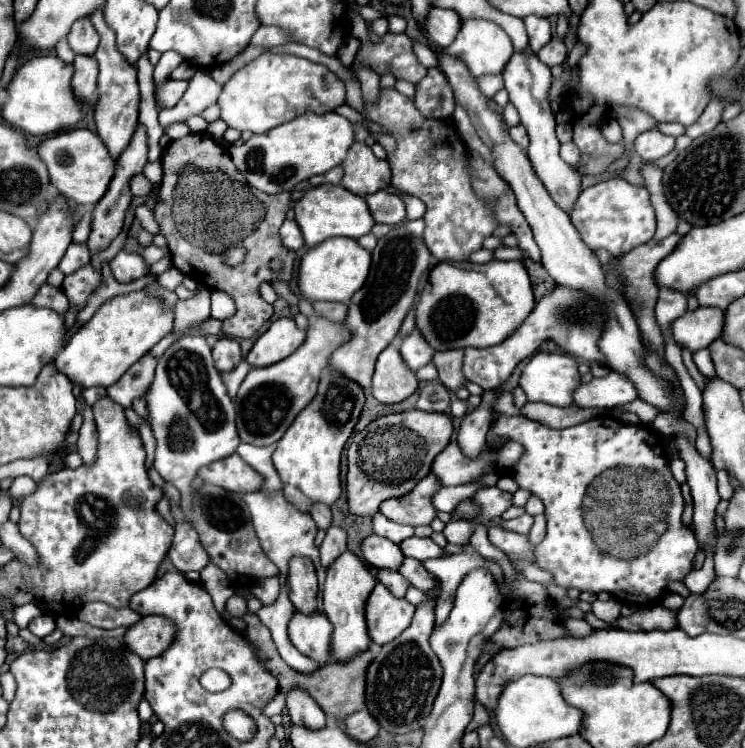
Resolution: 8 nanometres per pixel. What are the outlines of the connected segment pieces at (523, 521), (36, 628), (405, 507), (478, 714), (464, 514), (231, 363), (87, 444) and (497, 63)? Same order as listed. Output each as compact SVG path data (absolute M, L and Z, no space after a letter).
M522 515L522 517L518 517L518 519L512 519L512 521L504 521L504 519L494 519L492 523L500 523L504 529L510 529L510 531L516 531L516 533L522 533L522 535L528 535L530 533L530 527L532 527L532 521L534 521L534 517L530 517L530 515Z
M38 615L38 617L34 617L32 621L30 621L30 625L28 625L28 629L36 635L36 637L46 637L46 635L50 635L54 629L56 629L56 623L54 623L54 617L52 615Z
M430 473L404 497L382 501L380 513L390 521L402 525L412 525L412 527L430 525L430 521L436 517L432 495L438 489L440 489L440 481Z
M476 701L476 707L474 707L474 719L470 721L470 725L466 728L467 731L472 731L472 729L478 729L478 727L482 727L482 725L490 725L490 715L488 715L488 711Z
M466 499L466 501L462 501L458 507L456 507L456 513L462 517L462 519L472 519L474 515L476 515L476 505L472 503L472 499Z
M220 337L214 347L212 347L212 355L214 355L214 365L220 373L232 371L240 361L240 345L236 339L228 339L228 337Z
M78 399L78 411L84 415L84 423L78 437L78 453L84 459L84 465L90 467L96 461L96 449L98 449L98 433L92 417L92 409L84 407L84 401Z
M466 19L462 23L462 29L456 37L456 41L444 49L450 55L460 57L468 67L470 73L474 77L480 75L488 75L488 73L502 73L504 65L508 61L508 57L512 57L512 41L510 37L504 33L504 29L500 29L500 25L488 21L488 19Z

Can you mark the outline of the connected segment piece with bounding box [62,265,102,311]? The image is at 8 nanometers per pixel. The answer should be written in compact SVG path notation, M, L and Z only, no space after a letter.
M86 265L64 279L62 291L66 293L70 305L76 311L82 311L86 307L86 301L96 291L96 287L100 285L100 279L102 279L100 273L94 271L92 265Z

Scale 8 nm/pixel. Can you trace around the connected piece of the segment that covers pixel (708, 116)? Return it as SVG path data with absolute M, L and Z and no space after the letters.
M712 99L712 101L708 103L708 107L704 109L704 113L700 115L700 119L698 119L692 127L686 129L686 135L688 135L690 139L696 139L696 137L700 137L700 135L704 135L704 133L710 133L710 131L720 123L722 109L724 109L724 101Z

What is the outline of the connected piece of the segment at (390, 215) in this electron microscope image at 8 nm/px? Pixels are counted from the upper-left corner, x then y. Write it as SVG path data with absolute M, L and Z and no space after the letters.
M386 189L376 191L376 193L372 193L364 199L366 199L370 213L376 219L376 223L394 225L394 223L400 223L406 217L404 201L398 195L392 195L390 191L386 191Z

